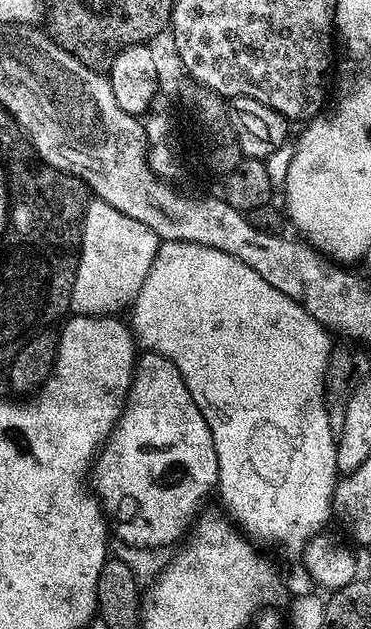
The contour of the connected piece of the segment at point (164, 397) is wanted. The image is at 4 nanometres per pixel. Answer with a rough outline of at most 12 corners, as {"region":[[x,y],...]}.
{"region":[[138,358],[93,462],[125,544],[182,542],[218,483],[181,371]]}

